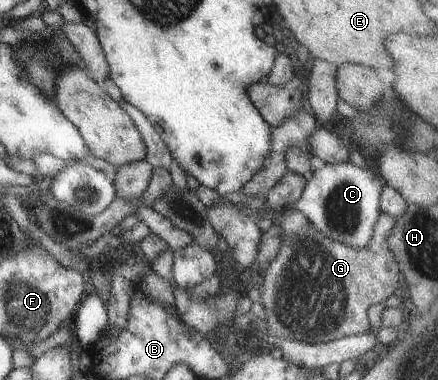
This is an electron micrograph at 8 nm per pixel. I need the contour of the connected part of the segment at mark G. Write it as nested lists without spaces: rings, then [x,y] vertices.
[[[236,190],[223,200],[238,206],[243,213],[255,219],[267,215],[278,226],[281,244],[256,278],[260,286],[259,302],[264,312],[263,329],[266,332],[286,340],[322,344],[372,330],[366,316],[368,306],[383,302],[401,286],[402,281],[394,254],[388,248],[388,236],[394,226],[391,216],[379,211],[368,246],[354,250],[320,234],[300,212],[292,210],[292,206],[272,210],[266,206],[266,194],[254,194],[248,198]]]

